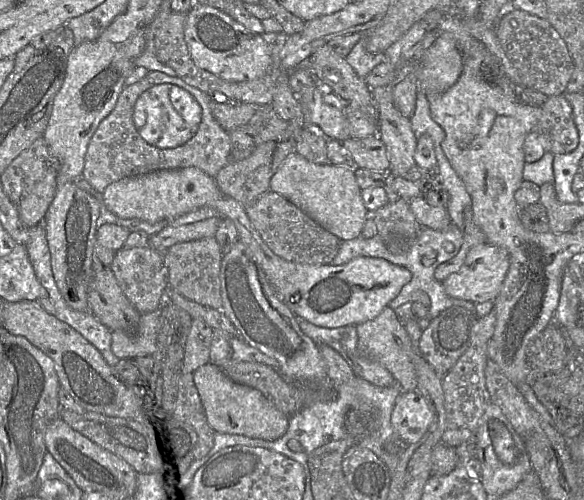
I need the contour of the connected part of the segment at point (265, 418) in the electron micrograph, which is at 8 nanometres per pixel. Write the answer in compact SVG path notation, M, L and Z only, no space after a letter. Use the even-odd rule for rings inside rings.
M211 362L200 366L194 372L194 383L208 424L215 432L265 440L276 440L286 433L289 417L277 409L258 389L235 382L219 366Z

